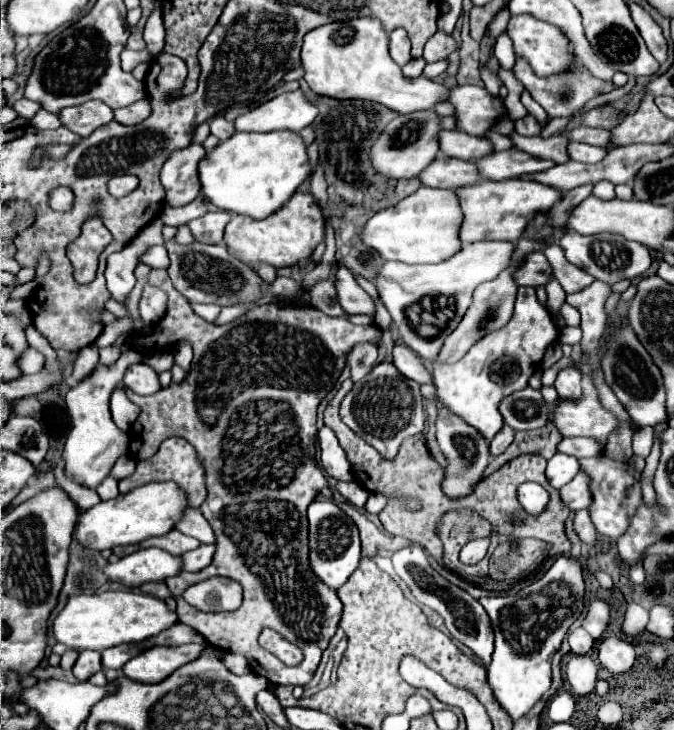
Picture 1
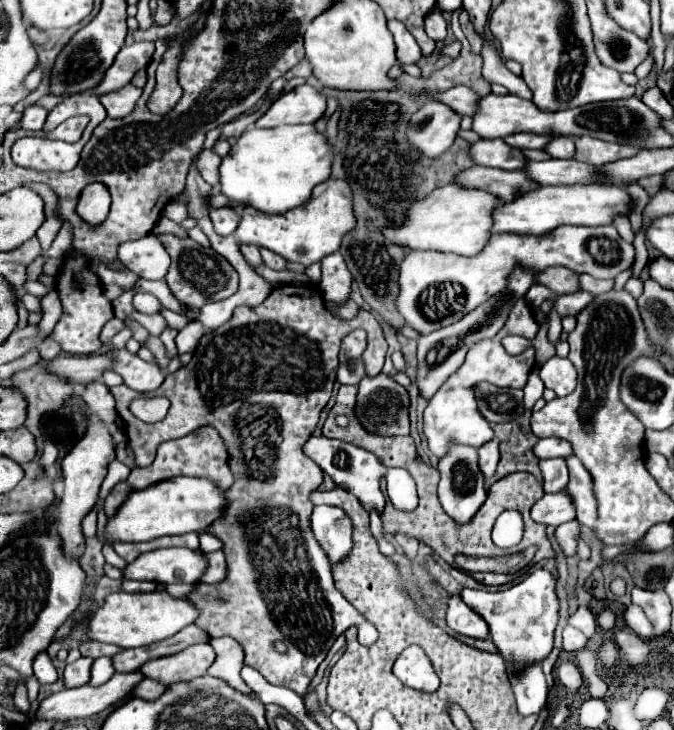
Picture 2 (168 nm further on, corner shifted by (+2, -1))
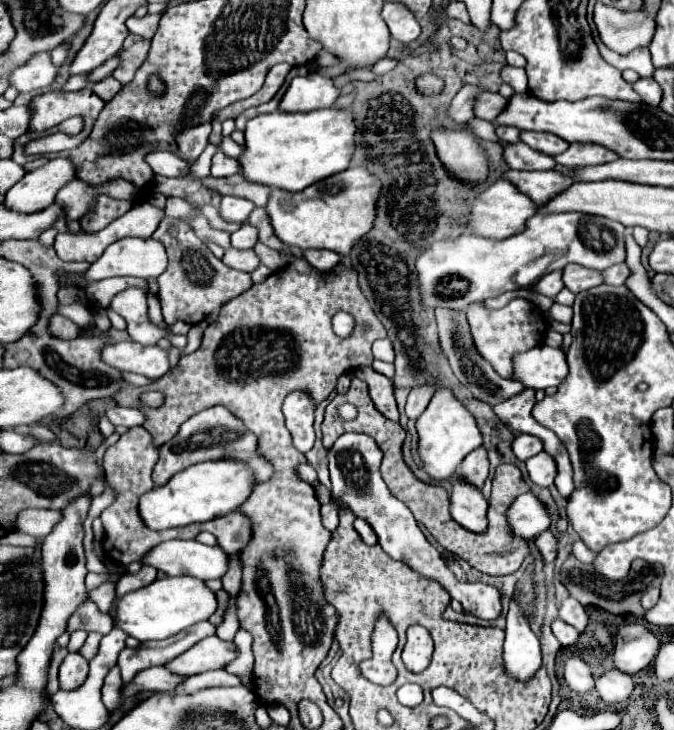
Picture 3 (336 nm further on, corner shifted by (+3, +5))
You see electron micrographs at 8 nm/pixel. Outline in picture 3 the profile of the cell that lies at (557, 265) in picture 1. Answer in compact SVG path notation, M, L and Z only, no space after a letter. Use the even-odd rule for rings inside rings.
M622 262L622 264L616 264L616 266L610 266L606 272L602 272L602 276L604 276L604 282L608 282L608 284L624 284L626 282L626 278L628 278L628 274L630 274L630 270L628 270L628 266Z

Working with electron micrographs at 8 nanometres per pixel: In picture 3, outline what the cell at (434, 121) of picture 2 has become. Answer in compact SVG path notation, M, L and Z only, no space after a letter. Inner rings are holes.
M464 86L454 96L454 100L450 102L450 106L448 106L448 118L454 120L456 124L466 124L474 116L472 104L474 104L474 94L478 94L478 92L482 92L482 90L480 88L472 88L472 86Z

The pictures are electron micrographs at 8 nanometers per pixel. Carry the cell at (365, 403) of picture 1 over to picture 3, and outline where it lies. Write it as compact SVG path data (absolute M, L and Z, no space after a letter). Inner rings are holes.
M358 368L352 374L368 384L368 392L370 392L370 398L372 398L376 410L382 416L386 416L388 420L398 422L398 406L396 406L396 398L394 398L392 380L386 378L384 374L374 372L372 368Z

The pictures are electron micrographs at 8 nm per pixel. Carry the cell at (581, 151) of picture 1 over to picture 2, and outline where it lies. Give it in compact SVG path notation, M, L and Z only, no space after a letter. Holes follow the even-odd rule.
M561 136L561 138L551 140L551 144L547 144L547 148L543 148L543 150L547 150L547 154L551 158L573 158L575 144L573 144L571 138L563 138Z

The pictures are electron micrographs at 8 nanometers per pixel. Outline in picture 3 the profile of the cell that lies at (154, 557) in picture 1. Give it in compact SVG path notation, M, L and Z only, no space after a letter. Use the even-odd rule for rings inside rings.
M168 540L154 546L140 560L166 576L194 576L200 580L220 578L226 572L228 558L220 546L204 546L196 540Z

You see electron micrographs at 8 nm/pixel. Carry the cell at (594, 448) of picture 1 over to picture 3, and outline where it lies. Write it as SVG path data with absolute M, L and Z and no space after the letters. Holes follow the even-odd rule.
M520 434L520 436L516 436L516 440L512 444L512 450L518 456L518 460L528 460L530 456L542 452L544 446L542 446L540 438L534 438L530 434Z

